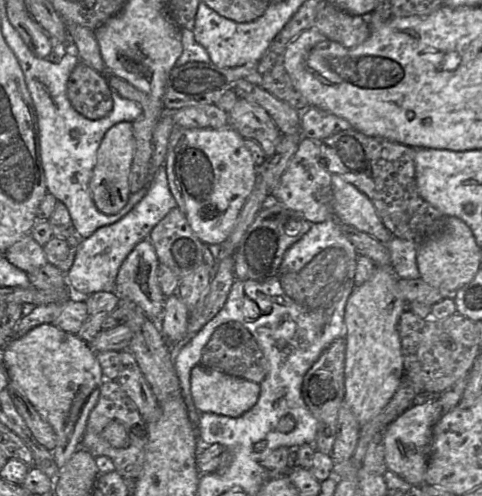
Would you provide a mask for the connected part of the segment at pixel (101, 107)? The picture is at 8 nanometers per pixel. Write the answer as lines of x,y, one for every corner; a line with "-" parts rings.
79,61
67,81
67,96
73,108
90,120
106,117
113,108
105,76

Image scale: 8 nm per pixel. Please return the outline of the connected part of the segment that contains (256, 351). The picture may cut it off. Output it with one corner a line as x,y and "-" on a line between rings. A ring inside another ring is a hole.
230,321
218,327
202,350
200,364
224,374
260,384
267,375
267,361
253,335
239,322

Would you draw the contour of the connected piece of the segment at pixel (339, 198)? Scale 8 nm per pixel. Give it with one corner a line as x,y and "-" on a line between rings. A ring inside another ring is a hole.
332,174
331,183
334,218
387,244
392,235
383,225
371,200
337,174

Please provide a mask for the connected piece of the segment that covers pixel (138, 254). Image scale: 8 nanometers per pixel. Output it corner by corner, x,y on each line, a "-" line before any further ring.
150,239
139,242
122,262
114,284
114,293
121,299
127,299
139,306
148,318
159,326
165,308
166,297
162,293
158,270
160,263
154,244

